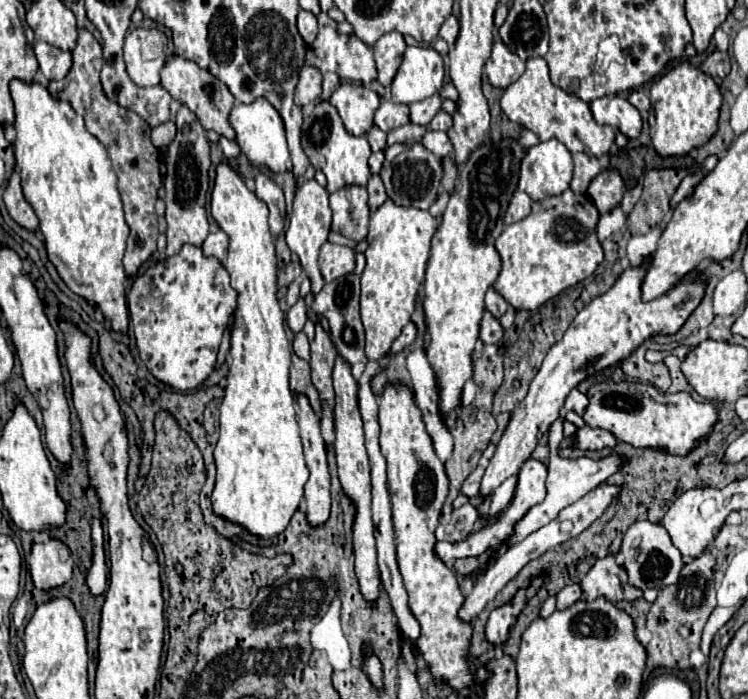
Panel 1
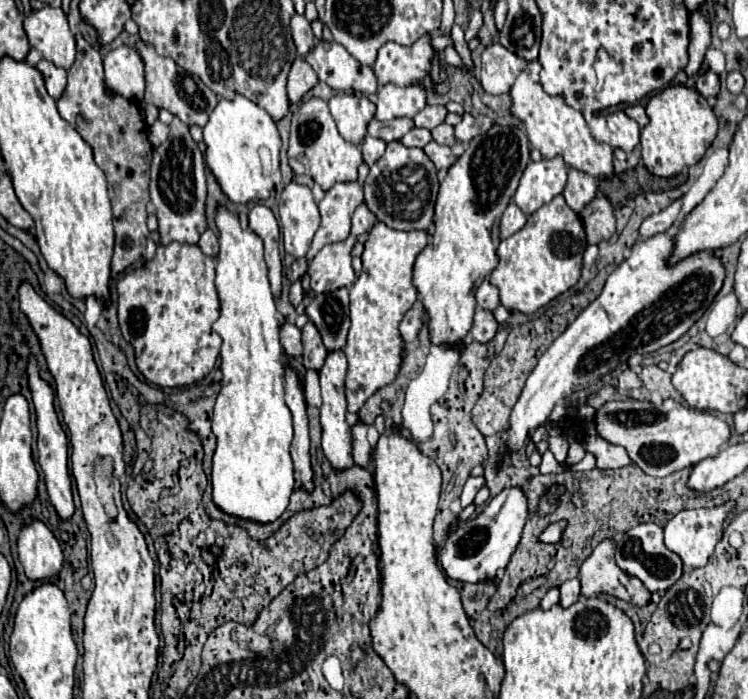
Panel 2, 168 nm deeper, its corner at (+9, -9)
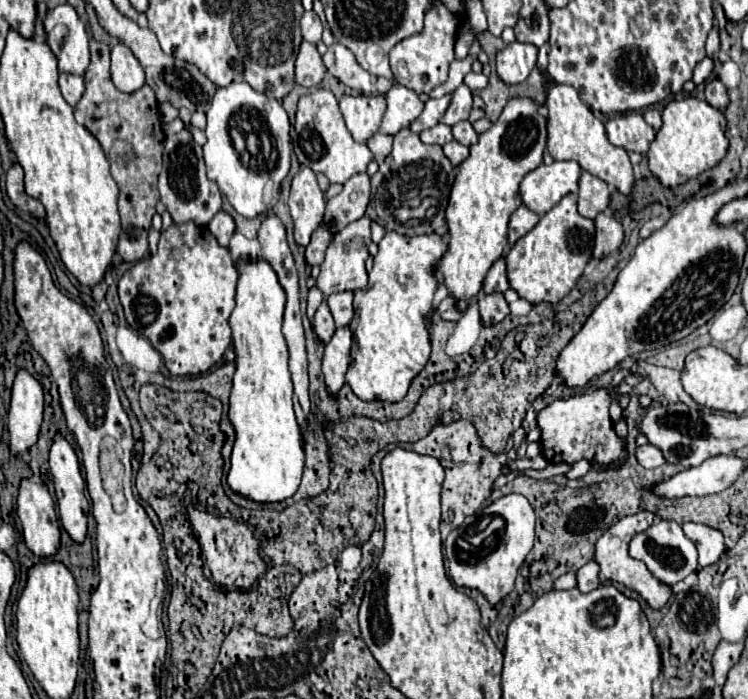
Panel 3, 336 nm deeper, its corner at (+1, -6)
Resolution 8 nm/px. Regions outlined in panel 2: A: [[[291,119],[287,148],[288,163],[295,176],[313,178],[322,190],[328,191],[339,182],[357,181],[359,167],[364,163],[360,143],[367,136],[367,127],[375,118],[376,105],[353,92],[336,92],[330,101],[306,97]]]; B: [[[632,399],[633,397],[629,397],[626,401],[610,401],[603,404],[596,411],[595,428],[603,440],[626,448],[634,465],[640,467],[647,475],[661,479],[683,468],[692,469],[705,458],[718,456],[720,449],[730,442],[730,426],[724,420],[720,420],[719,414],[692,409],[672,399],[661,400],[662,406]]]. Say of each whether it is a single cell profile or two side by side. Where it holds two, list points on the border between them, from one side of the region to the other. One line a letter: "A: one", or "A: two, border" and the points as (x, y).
A: two, border (327, 101), (328, 109), (337, 127), (337, 131), (347, 141), (358, 145)
B: one

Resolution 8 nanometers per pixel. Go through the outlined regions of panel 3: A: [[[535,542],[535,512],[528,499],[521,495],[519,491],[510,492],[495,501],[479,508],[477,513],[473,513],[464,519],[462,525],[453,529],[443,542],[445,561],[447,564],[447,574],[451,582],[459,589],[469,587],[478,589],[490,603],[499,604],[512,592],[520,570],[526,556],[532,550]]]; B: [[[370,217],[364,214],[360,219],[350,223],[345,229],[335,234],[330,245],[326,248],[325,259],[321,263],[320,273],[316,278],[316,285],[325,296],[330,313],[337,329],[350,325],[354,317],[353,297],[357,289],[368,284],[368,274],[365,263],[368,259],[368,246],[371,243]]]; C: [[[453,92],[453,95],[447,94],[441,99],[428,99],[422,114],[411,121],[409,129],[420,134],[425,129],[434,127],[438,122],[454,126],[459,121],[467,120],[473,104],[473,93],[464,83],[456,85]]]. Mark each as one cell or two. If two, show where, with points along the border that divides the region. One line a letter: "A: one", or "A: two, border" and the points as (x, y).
A: one
B: two, border (352, 292), (350, 290), (341, 290), (325, 297)
C: two, border (453, 95), (441, 115), (441, 121)

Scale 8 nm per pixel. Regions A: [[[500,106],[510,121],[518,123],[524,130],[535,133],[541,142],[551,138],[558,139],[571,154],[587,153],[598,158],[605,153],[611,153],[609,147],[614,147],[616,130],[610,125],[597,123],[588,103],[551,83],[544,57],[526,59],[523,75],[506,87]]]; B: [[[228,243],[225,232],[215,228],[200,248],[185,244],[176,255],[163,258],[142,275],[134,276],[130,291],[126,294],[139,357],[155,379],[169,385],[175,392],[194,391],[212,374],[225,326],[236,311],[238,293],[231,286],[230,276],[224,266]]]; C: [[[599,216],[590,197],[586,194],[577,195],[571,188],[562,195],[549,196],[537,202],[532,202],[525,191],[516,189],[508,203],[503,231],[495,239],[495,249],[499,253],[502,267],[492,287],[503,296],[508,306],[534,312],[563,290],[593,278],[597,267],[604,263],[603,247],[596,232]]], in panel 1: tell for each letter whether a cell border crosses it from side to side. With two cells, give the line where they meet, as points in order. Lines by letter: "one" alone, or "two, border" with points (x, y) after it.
A: one
B: two, border (200, 248), (205, 256), (215, 257), (223, 264)
C: two, border (532, 202), (530, 210), (525, 216), (505, 225)

